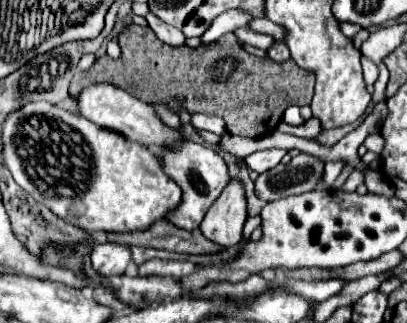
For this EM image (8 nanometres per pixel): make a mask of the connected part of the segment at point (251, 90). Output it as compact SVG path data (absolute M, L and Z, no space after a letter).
M130 25L130 29L118 35L118 45L122 49L120 59L112 59L107 54L96 59L93 66L84 71L83 79L78 81L78 85L72 83L72 97L76 97L84 87L92 83L110 83L140 97L140 85L136 85L136 81L144 81L144 101L148 103L166 105L174 113L180 113L180 109L184 109L190 115L218 115L226 121L230 135L262 137L266 133L266 109L268 133L272 133L278 127L286 107L310 105L310 99L314 95L312 73L300 69L292 59L276 63L268 57L260 59L256 55L250 55L242 49L232 33L220 37L214 43L190 49L188 45L164 45L150 29Z

